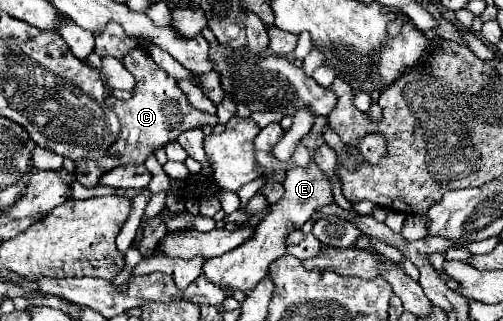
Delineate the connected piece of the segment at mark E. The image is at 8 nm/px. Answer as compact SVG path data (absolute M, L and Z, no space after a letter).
M316 116L314 124L310 128L310 132L306 136L300 138L298 144L306 146L310 152L310 164L306 168L292 168L286 172L286 178L282 182L284 194L278 202L270 204L270 212L258 222L258 226L254 228L254 238L250 238L250 242L244 242L242 246L238 246L238 250L230 250L218 258L210 258L204 262L204 276L214 282L216 286L224 288L224 286L232 286L238 288L242 292L246 290L254 290L254 286L268 274L268 266L270 262L274 262L274 258L282 258L286 254L286 234L302 228L302 224L318 210L334 202L334 194L332 194L332 186L330 180L326 178L326 174L318 168L318 164L314 162L314 154L318 152L320 146L326 144L324 140L324 130L330 126L330 120L326 116Z

